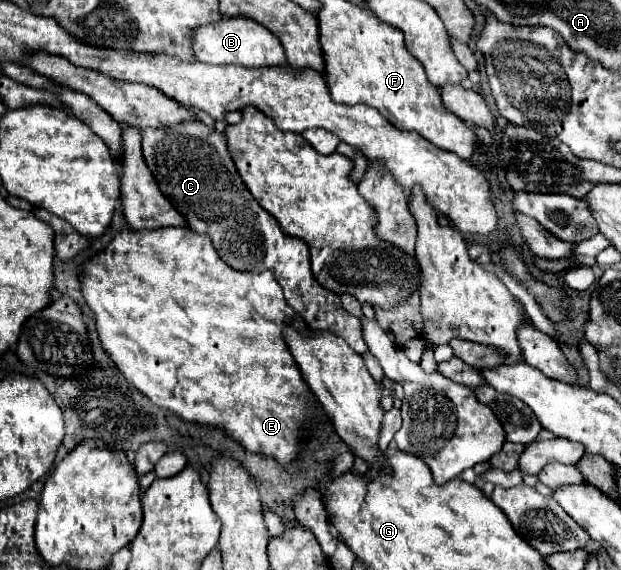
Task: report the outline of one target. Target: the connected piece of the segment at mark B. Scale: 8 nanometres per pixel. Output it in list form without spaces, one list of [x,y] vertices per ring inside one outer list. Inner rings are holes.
[[[223,16],[221,20],[213,24],[203,24],[201,28],[195,28],[191,36],[191,48],[193,48],[195,58],[207,64],[239,64],[247,68],[287,64],[285,52],[277,36],[273,36],[265,26],[253,22],[247,16],[239,16],[239,18]]]

